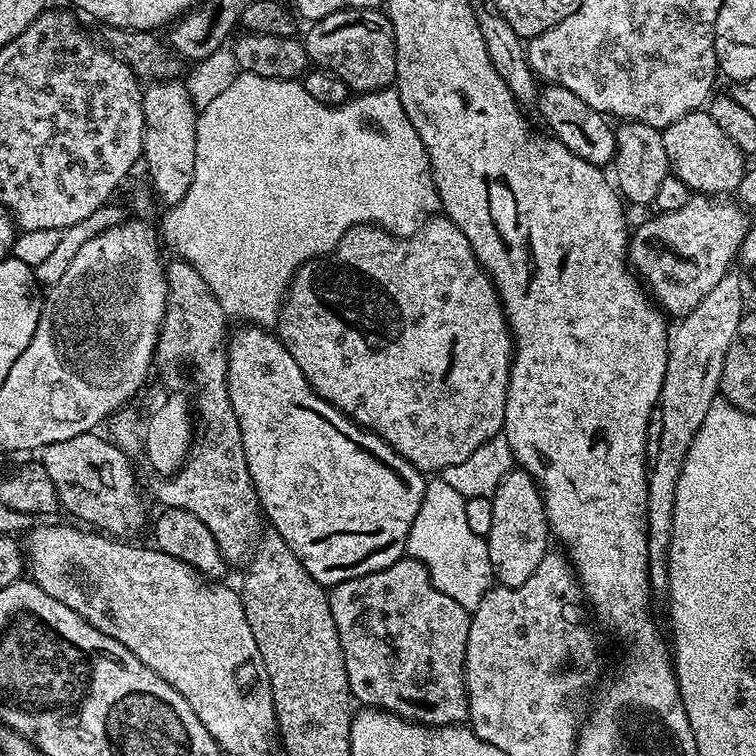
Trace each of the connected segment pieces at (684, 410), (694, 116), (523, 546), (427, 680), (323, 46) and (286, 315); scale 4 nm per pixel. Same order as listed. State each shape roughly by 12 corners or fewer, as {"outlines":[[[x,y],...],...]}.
{"outlines":[[[724,274],[670,332],[648,474],[648,581],[671,586],[678,478],[746,311]],[[707,111],[663,133],[671,175],[693,193],[737,191],[746,156]],[[502,478],[487,536],[497,585],[517,588],[550,551],[540,487]],[[420,560],[335,585],[353,701],[468,719],[471,615]],[[343,8],[302,36],[309,61],[356,94],[396,79],[392,23]],[[356,224],[275,335],[438,474],[501,435],[514,341],[466,234]]]}

